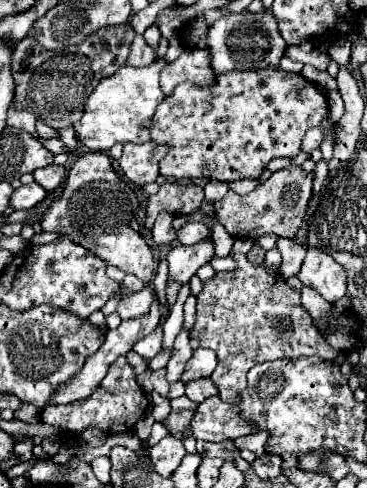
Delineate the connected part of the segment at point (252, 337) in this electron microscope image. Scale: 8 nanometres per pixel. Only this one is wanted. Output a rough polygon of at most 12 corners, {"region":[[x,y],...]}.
{"region":[[248,261],[202,281],[190,339],[212,349],[218,397],[238,405],[268,359],[330,347],[280,269]]}

